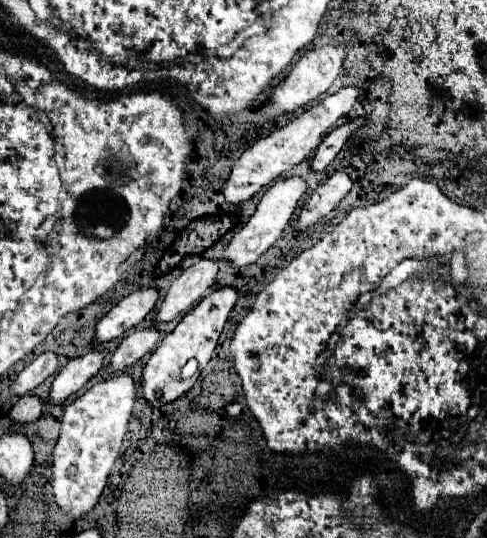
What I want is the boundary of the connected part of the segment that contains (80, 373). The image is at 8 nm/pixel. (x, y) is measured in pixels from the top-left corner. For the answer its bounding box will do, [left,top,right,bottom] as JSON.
[50,349,104,403]

